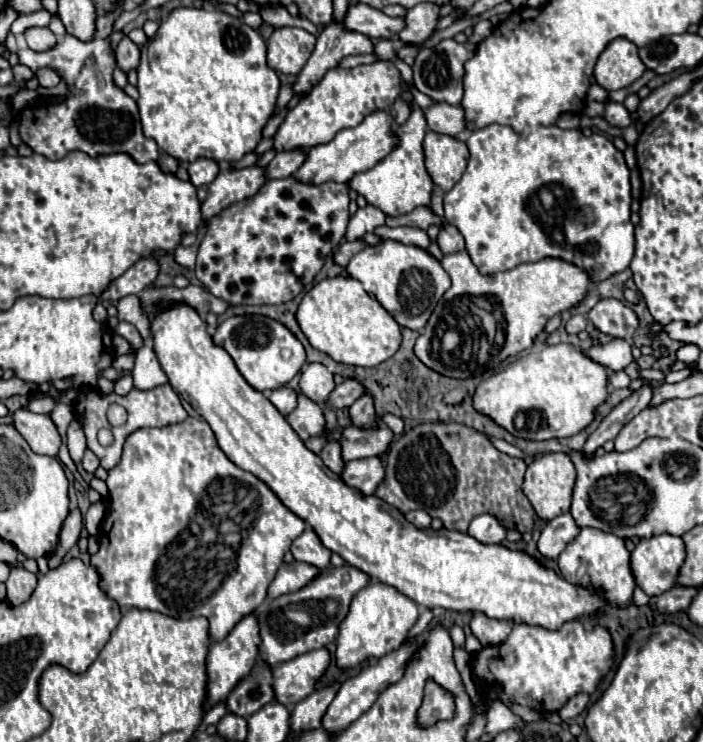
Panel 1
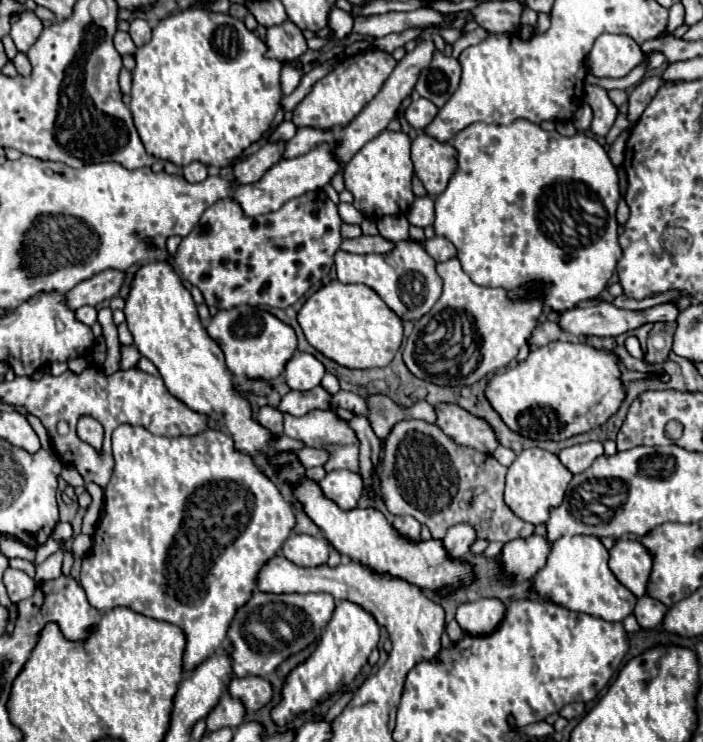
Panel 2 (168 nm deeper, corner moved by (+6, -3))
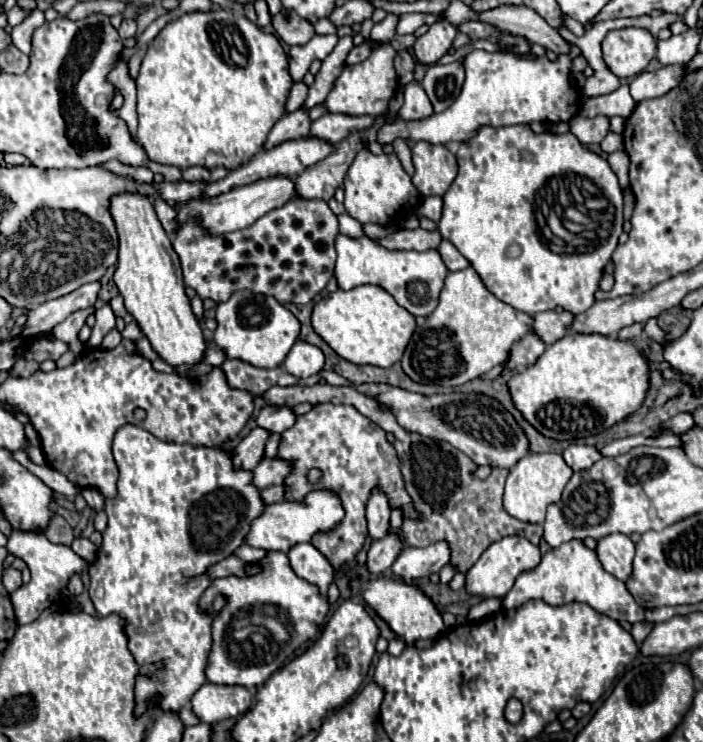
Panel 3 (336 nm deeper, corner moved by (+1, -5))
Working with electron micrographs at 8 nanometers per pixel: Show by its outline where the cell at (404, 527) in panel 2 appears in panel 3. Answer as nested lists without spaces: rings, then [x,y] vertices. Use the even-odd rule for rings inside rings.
[[[389,532],[385,538],[375,540],[367,552],[367,568],[371,574],[387,574],[392,576],[389,571],[391,564],[397,560],[401,550],[405,548],[405,540],[399,538],[397,532]]]

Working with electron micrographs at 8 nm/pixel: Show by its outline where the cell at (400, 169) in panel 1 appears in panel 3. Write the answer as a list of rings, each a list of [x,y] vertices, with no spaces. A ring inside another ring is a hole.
[[[365,148],[357,154],[347,174],[349,178],[345,178],[345,210],[361,224],[385,226],[389,222],[405,222],[415,214],[421,194],[403,170],[401,160],[395,152],[377,156],[369,148]]]

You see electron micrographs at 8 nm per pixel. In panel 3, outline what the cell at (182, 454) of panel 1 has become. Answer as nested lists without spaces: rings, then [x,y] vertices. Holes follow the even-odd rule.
[[[125,424],[115,434],[113,456],[119,468],[117,496],[105,500],[109,522],[97,558],[89,564],[89,596],[101,616],[119,614],[129,620],[133,634],[129,636],[129,650],[137,664],[153,674],[153,678],[141,676],[137,680],[137,714],[145,710],[155,692],[163,694],[163,710],[179,710],[207,682],[205,668],[213,644],[211,624],[227,606],[227,598],[219,594],[211,608],[199,610],[201,596],[213,582],[209,568],[245,544],[251,522],[265,512],[267,504],[253,484],[253,472],[235,468],[233,452],[225,448],[163,442],[141,426]]]

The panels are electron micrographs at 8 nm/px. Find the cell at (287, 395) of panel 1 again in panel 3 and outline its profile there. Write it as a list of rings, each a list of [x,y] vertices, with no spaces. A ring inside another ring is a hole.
[[[257,426],[249,432],[249,436],[245,436],[239,446],[235,448],[237,452],[237,468],[249,468],[253,470],[265,456],[265,444],[269,440],[271,432]]]

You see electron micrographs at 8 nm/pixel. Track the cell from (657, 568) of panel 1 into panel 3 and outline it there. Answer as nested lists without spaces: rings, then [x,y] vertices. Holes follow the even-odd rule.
[[[613,534],[599,540],[595,548],[603,568],[619,578],[621,582],[627,582],[633,572],[633,556],[635,556],[635,544],[625,534]]]

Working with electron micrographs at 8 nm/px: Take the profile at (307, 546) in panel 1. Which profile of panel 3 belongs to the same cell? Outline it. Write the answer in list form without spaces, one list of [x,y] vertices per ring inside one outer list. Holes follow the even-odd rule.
[[[311,542],[309,544],[295,544],[287,552],[287,558],[291,562],[293,572],[299,578],[319,586],[321,594],[327,592],[327,586],[333,582],[333,566]]]

